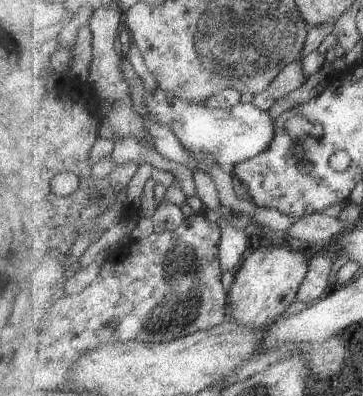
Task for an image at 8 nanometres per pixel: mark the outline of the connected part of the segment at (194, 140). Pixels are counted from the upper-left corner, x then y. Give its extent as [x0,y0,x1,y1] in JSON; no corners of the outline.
[146,87,277,170]

